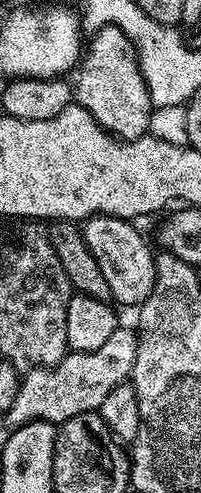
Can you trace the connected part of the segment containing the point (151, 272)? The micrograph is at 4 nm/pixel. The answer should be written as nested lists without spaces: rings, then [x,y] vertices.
[[[90,216],[84,221],[85,241],[107,278],[110,297],[118,304],[138,307],[153,293],[157,277],[156,255],[152,252],[144,236],[130,221],[117,216]]]

